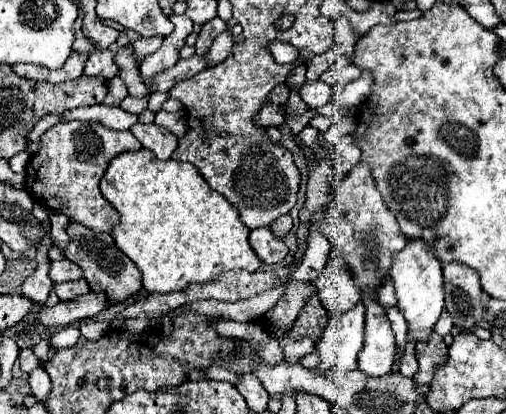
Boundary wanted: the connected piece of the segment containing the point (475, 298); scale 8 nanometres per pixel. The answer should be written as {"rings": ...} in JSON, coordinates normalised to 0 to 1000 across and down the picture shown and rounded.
{"rings":[[[883,635],[875,640],[875,674],[879,746],[911,804],[935,804],[958,756],[947,659],[915,635]]]}

